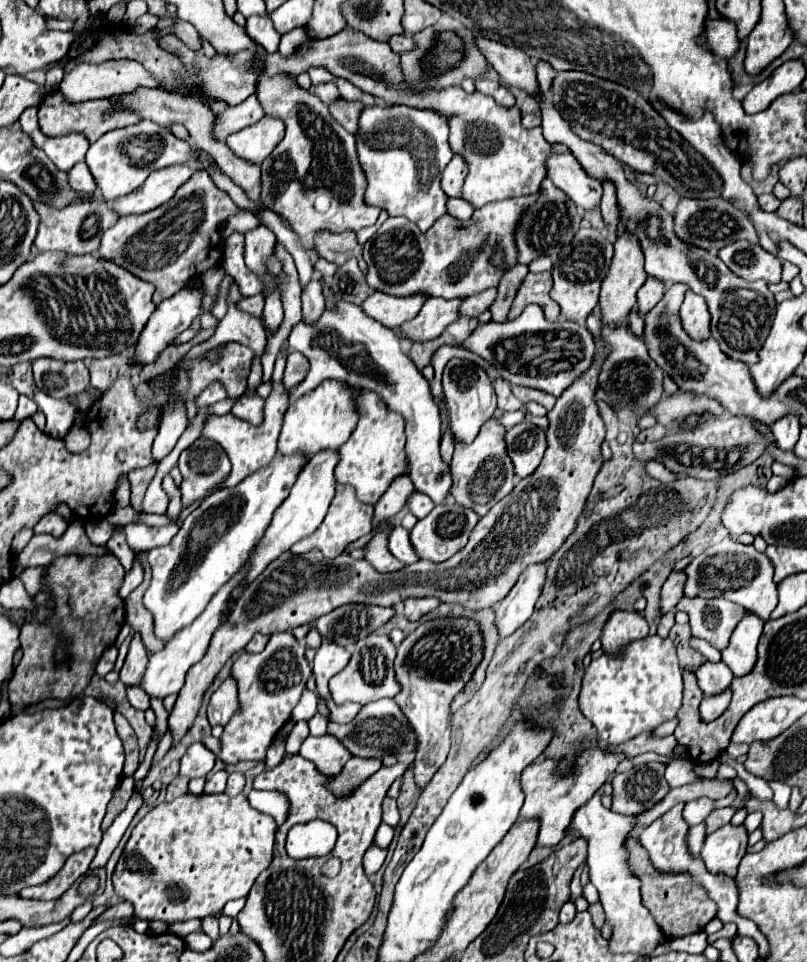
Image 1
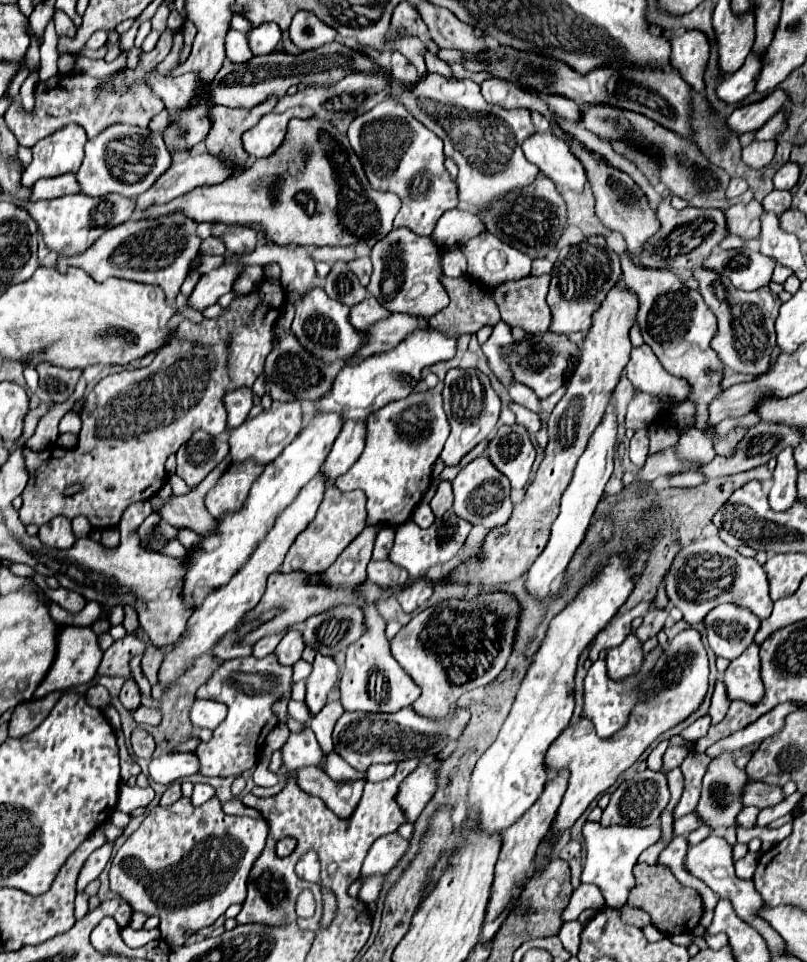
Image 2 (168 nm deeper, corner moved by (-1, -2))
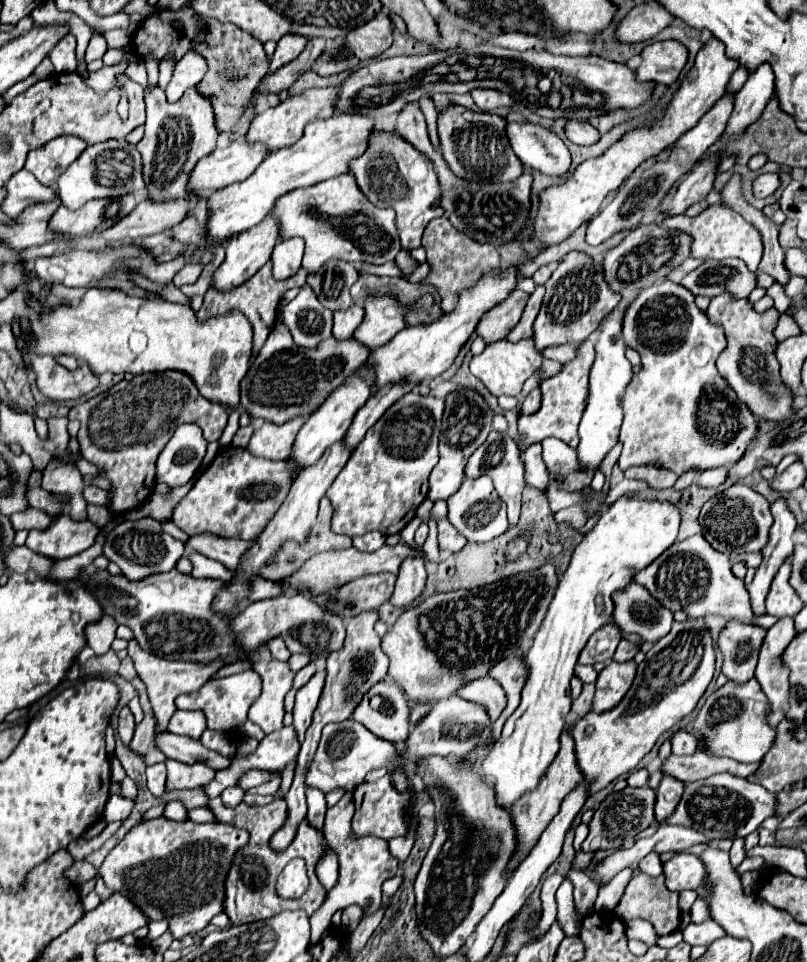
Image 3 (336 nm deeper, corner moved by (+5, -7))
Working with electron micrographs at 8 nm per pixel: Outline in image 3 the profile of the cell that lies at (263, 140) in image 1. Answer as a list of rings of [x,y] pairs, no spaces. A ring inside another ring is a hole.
[[[311,88],[301,96],[291,96],[289,100],[283,100],[279,106],[275,108],[267,108],[265,112],[257,114],[251,122],[251,128],[247,132],[247,142],[249,144],[265,144],[269,148],[269,154],[285,148],[289,144],[295,144],[301,138],[301,132],[305,130],[305,124],[309,124],[309,120],[323,120],[333,116],[333,100],[335,100],[337,92],[335,88]]]

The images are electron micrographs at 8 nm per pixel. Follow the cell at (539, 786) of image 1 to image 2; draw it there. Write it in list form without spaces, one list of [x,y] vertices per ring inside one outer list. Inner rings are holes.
[[[689,627],[681,631],[673,641],[669,641],[669,645],[663,647],[661,657],[651,669],[651,675],[647,675],[643,683],[639,685],[637,705],[631,709],[627,725],[621,727],[617,735],[609,739],[601,739],[595,733],[593,723],[585,717],[579,723],[569,725],[551,743],[547,751],[547,769],[551,773],[557,773],[559,769],[571,771],[569,787],[563,795],[553,829],[555,831],[569,829],[581,817],[581,813],[589,807],[589,803],[597,795],[607,791],[617,781],[617,777],[623,771],[627,771],[661,733],[673,729],[675,725],[685,721],[689,715],[693,715],[705,699],[707,677],[709,677],[709,659],[701,641],[701,633]]]

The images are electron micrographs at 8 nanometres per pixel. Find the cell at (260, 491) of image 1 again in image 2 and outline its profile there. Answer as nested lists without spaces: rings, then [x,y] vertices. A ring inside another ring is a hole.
[[[323,411],[315,413],[313,419],[307,421],[303,431],[283,449],[283,453],[275,461],[271,461],[265,467],[263,475],[253,483],[247,503],[243,505],[243,511],[219,519],[219,535],[203,539],[203,547],[199,547],[199,551],[189,553],[185,587],[183,587],[183,597],[189,603],[197,607],[203,601],[203,595],[209,595],[215,587],[227,583],[227,579],[231,579],[231,575],[235,575],[235,571],[239,571],[239,567],[247,563],[251,551],[257,547],[259,539],[273,525],[279,511],[291,505],[293,499],[299,495],[301,487],[321,471],[321,465],[325,463],[341,427],[343,419],[339,419],[339,413],[323,413]]]

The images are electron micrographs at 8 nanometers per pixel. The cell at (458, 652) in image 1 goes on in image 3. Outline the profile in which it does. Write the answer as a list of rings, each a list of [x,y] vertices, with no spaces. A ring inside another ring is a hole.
[[[545,564],[539,570],[521,572],[507,580],[481,586],[477,590],[455,590],[425,598],[421,604],[407,608],[399,616],[395,626],[381,638],[381,648],[389,656],[387,674],[403,688],[411,704],[431,704],[445,696],[453,696],[461,688],[461,684],[487,676],[489,668],[493,668],[497,660],[505,660],[505,656],[511,656],[513,652],[517,652],[517,648],[523,648],[523,644],[529,644],[533,640],[553,600],[555,588],[555,566]]]

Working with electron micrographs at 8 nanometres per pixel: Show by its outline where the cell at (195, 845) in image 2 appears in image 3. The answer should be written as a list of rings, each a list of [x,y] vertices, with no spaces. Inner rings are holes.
[[[159,816],[135,824],[129,830],[129,836],[107,854],[101,868],[97,870],[86,860],[75,861],[73,868],[67,870],[67,878],[80,885],[100,875],[113,892],[121,892],[137,904],[149,922],[167,920],[173,938],[181,940],[187,934],[201,932],[213,916],[223,912],[225,876],[229,874],[237,850],[247,842],[249,832],[243,828],[221,822],[175,822]]]

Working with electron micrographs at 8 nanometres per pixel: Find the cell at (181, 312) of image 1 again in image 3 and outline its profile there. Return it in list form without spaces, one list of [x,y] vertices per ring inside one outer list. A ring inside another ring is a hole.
[[[265,218],[261,224],[253,226],[249,232],[241,232],[241,236],[235,236],[233,240],[229,240],[225,260],[215,270],[211,286],[217,288],[219,292],[229,292],[229,290],[241,286],[243,282],[247,282],[269,260],[271,250],[277,244],[277,238],[279,238],[279,228],[277,228],[275,220],[273,218]]]

